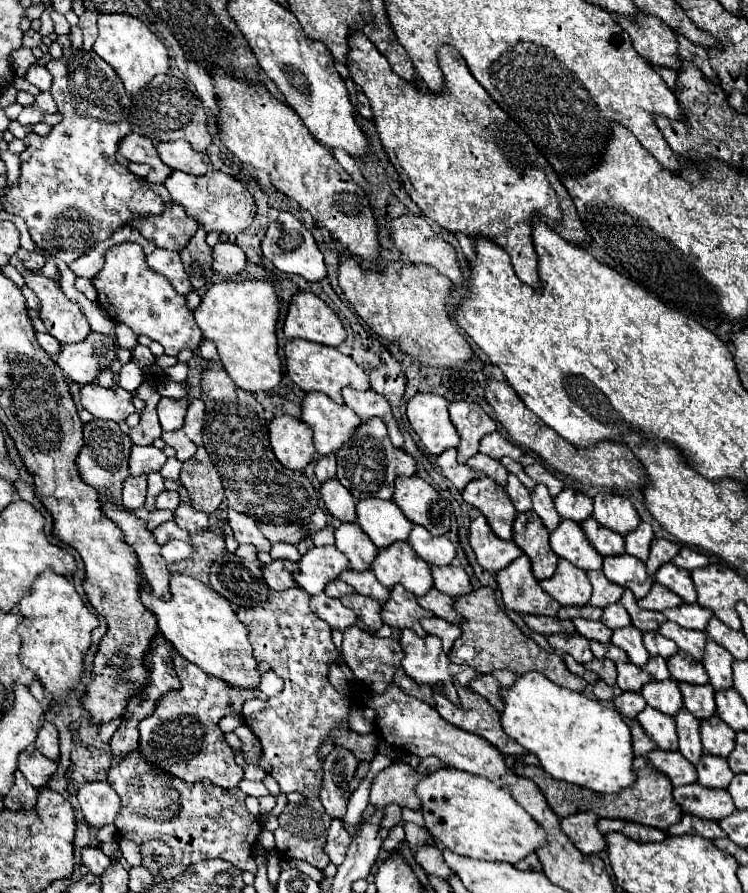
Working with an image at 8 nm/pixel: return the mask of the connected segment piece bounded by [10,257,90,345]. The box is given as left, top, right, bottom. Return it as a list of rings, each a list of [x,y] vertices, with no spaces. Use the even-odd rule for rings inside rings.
[[[10,257],[10,263],[22,273],[22,277],[26,279],[26,285],[30,289],[34,289],[34,293],[40,301],[36,311],[40,313],[40,319],[44,321],[48,333],[52,337],[56,337],[62,345],[78,343],[78,341],[86,339],[86,335],[90,333],[90,323],[84,317],[80,305],[70,301],[62,293],[62,285],[58,283],[58,279],[34,275],[32,271],[24,269],[18,263],[18,257]]]

